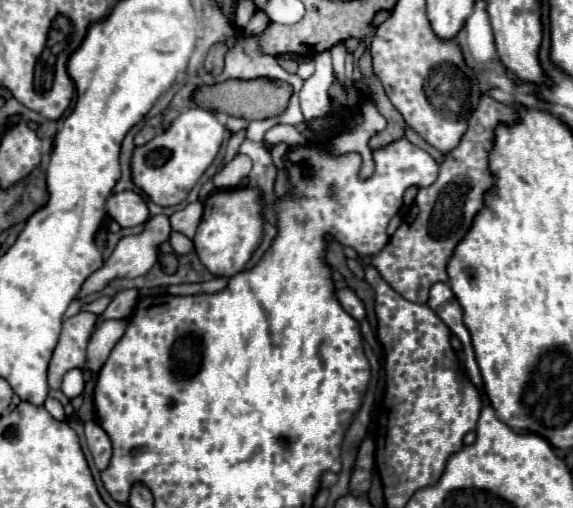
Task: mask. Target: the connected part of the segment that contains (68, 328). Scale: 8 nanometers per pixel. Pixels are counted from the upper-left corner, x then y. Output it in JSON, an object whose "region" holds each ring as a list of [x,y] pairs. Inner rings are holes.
{"region":[[[80,311],[78,315],[74,315],[62,323],[62,333],[60,333],[60,339],[58,339],[58,345],[54,349],[50,369],[48,369],[50,389],[60,388],[60,377],[66,371],[84,365],[86,343],[88,343],[92,329],[94,329],[96,319],[98,317],[94,313]]]}

